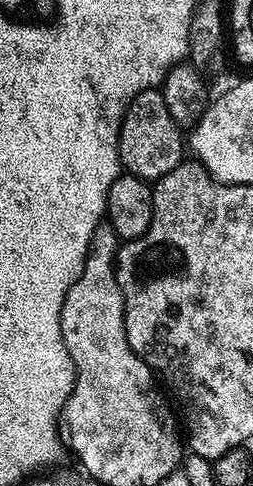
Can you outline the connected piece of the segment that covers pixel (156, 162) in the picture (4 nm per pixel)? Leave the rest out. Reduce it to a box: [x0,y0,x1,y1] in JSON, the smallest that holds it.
[119,89,185,180]

